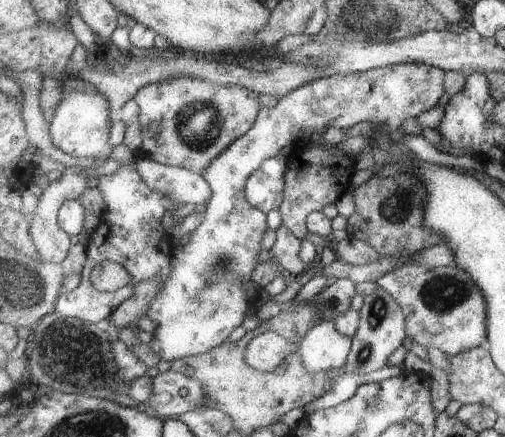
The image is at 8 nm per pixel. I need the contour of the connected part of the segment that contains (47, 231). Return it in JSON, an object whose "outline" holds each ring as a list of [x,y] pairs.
{"outline":[[[66,167],[62,177],[58,180],[51,181],[41,195],[38,209],[34,212],[34,216],[29,220],[28,225],[30,227],[31,237],[34,237],[34,243],[36,243],[38,251],[40,251],[40,258],[46,262],[62,263],[68,257],[69,251],[73,246],[72,237],[65,231],[62,231],[62,227],[60,227],[59,224],[59,211],[61,205],[66,200],[75,199],[78,195],[82,195],[82,193],[86,191],[86,188],[88,188],[86,179],[88,179],[88,177],[86,178],[84,176],[82,167]]]}

